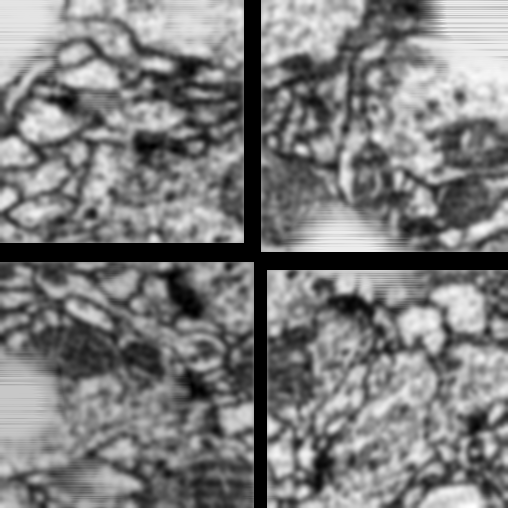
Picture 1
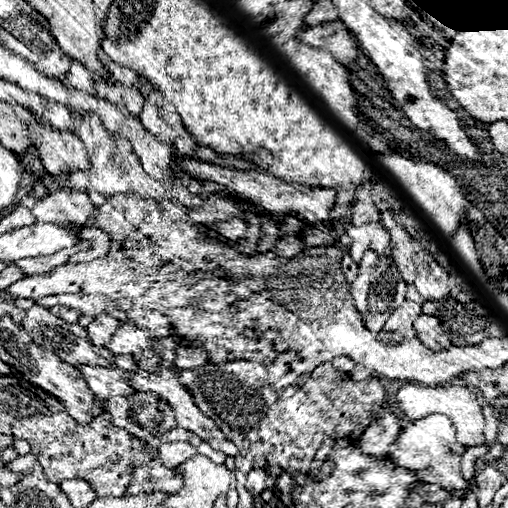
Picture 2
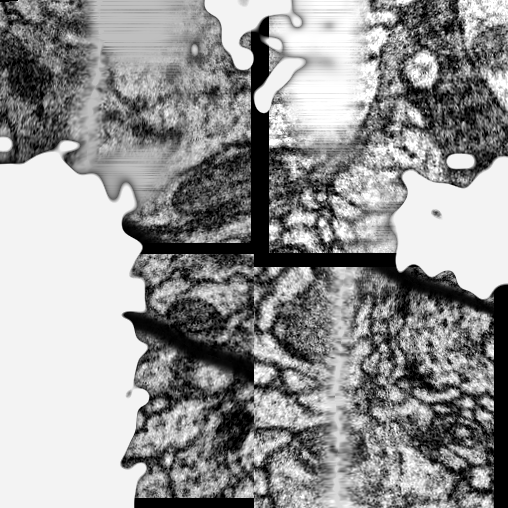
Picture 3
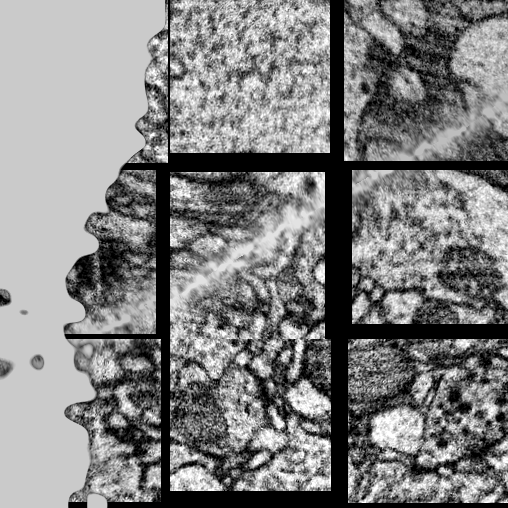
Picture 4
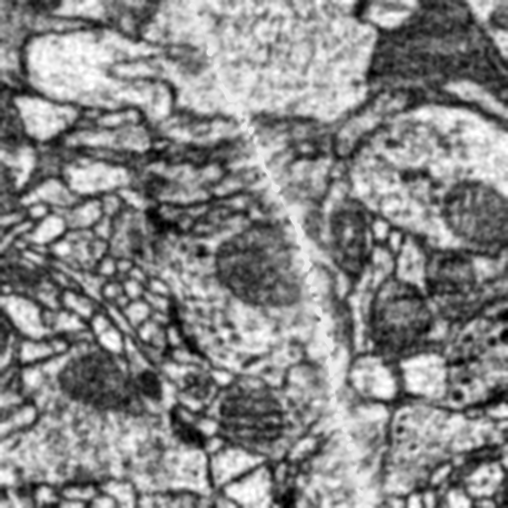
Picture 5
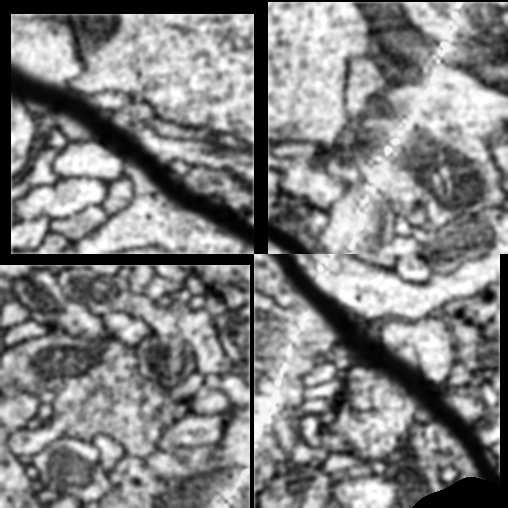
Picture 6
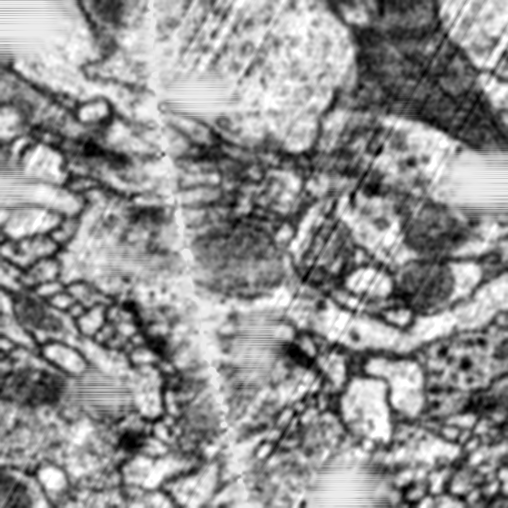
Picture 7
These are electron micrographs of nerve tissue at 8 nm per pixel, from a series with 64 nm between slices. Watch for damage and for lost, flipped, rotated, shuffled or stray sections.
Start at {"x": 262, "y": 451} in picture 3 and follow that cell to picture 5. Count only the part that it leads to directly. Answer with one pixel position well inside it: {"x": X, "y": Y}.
{"x": 30, "y": 351}

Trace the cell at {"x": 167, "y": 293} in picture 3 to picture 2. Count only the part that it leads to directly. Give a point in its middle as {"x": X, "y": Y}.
{"x": 402, "y": 323}

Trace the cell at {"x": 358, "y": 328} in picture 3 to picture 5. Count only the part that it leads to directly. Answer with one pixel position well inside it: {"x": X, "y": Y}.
{"x": 111, "y": 291}

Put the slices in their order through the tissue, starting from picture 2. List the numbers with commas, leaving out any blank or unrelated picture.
2, 6, 7, 1, 5, 4, 3

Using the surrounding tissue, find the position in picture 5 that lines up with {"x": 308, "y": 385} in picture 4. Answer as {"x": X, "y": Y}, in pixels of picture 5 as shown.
{"x": 361, "y": 351}

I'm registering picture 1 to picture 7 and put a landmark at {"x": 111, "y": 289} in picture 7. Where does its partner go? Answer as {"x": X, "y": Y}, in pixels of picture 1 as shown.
{"x": 129, "y": 230}

